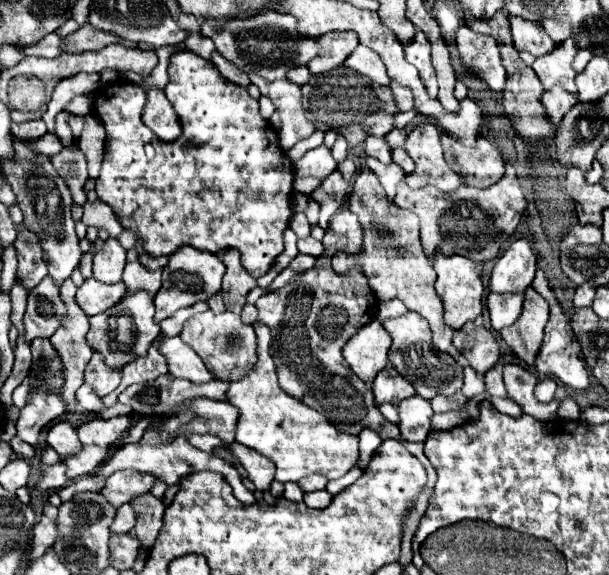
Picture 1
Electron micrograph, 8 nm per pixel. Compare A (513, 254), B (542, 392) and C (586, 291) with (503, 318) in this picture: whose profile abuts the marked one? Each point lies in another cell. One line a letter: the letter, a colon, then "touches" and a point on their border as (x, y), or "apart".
A: touches (506, 292)
B: apart
C: apart

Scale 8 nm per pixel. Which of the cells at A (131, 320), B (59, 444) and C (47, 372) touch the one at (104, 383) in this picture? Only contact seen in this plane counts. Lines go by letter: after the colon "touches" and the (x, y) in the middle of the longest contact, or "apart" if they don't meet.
A: touches (105, 363)
B: apart
C: apart

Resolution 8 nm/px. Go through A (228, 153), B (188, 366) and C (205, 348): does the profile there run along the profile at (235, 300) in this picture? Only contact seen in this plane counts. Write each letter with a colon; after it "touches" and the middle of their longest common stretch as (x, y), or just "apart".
A: touches (239, 260)
B: apart
C: touches (232, 312)

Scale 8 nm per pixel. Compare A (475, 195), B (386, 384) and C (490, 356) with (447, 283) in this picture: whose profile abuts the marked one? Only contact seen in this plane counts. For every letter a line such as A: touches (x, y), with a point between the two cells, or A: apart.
A: touches (455, 254)
B: apart
C: touches (463, 324)

